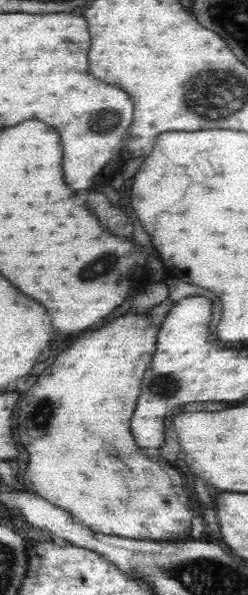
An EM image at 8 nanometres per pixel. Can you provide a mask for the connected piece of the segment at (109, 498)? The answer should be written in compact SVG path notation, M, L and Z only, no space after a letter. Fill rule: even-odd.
M128 310L128 314L116 318L116 322L104 322L100 330L92 330L92 334L80 334L76 342L68 342L68 346L56 354L54 366L50 370L46 368L40 374L38 384L24 394L22 406L18 406L18 436L28 452L24 474L32 490L49 503L68 511L72 518L88 524L94 532L141 541L185 542L191 539L190 506L208 506L211 496L202 480L196 479L195 489L200 499L184 498L180 472L160 456L148 458L148 454L136 446L130 432L130 418L138 402L142 374L146 372L154 354L156 332L158 328L148 320L148 310L140 310L140 314L132 314L132 310ZM118 444L126 444L126 452L118 452Z

